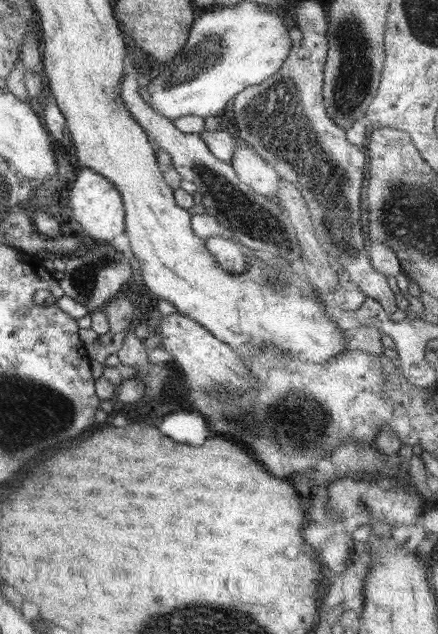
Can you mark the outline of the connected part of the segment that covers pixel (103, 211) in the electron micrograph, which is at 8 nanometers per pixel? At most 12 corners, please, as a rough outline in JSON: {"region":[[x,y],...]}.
{"region":[[88,167],[71,187],[75,221],[98,243],[124,233],[119,190]]}

